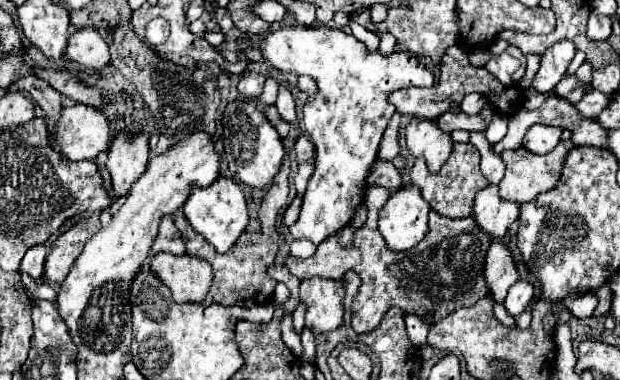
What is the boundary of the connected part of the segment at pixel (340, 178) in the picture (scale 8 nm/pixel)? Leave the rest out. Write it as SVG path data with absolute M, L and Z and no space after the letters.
M316 24L314 28L306 26L290 26L280 28L276 32L270 32L262 40L262 54L264 58L278 70L290 72L290 74L308 74L318 87L318 93L308 98L304 106L304 126L316 146L316 168L308 182L308 190L304 194L300 218L296 224L290 226L290 234L294 238L304 238L314 244L320 244L328 236L334 236L340 228L344 228L352 218L358 204L364 200L364 188L366 188L366 176L370 172L370 166L376 160L378 146L382 140L382 134L396 112L394 104L388 102L390 92L402 90L402 88L418 87L430 88L435 86L435 75L416 60L410 52L392 52L388 56L382 56L378 50L370 52L358 38L352 34Z

